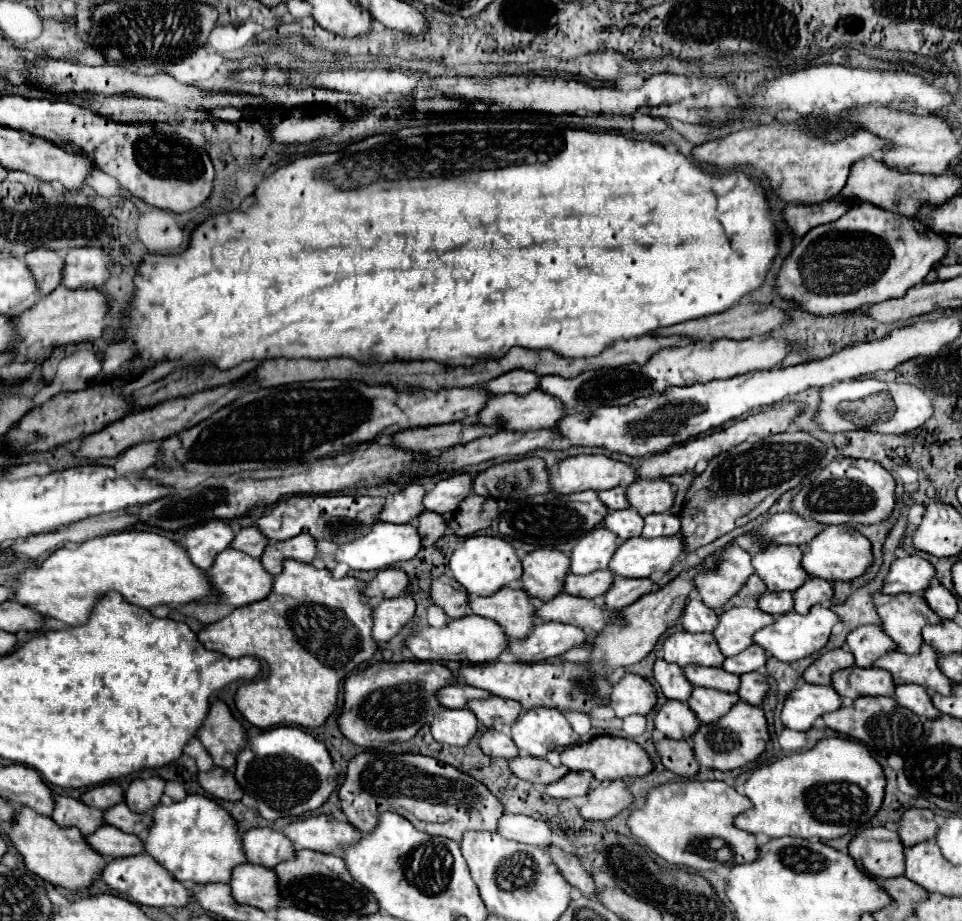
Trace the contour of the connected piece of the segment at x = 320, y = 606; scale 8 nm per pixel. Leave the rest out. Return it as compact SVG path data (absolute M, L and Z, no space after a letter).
M284 561L284 571L274 577L272 593L252 605L234 609L228 617L204 627L198 637L210 651L224 653L228 657L256 657L270 667L270 675L260 683L242 685L236 693L238 711L256 727L270 729L276 725L300 725L320 727L334 713L338 703L340 681L360 669L378 651L378 643L372 639L372 613L374 609L362 603L362 591L366 583L354 577L334 579L328 569L316 569L314 565L300 561Z

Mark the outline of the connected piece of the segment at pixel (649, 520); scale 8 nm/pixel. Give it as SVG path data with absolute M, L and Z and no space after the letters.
M652 513L644 517L646 525L642 531L642 537L652 539L652 537L668 537L676 535L680 531L680 519L670 513Z

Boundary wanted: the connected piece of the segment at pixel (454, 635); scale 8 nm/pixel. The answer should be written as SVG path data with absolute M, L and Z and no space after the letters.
M468 615L450 621L448 627L444 629L426 627L406 641L410 653L420 661L460 661L460 663L492 663L504 651L508 651L508 643L510 639L504 635L504 629L498 623L492 623L490 619L478 615Z

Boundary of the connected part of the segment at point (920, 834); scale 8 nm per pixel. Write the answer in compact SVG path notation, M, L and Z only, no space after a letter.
M908 809L900 821L898 835L904 847L912 847L916 843L934 839L938 831L936 813L930 809Z

